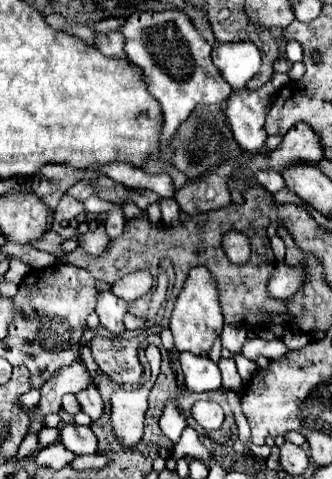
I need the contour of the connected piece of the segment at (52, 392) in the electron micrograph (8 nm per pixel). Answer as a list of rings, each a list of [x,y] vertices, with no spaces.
[[[74,362],[72,366],[60,368],[56,376],[52,376],[42,388],[40,388],[40,404],[36,408],[36,414],[46,416],[50,412],[60,412],[60,402],[64,394],[76,394],[92,384],[90,374],[86,372],[82,362]]]

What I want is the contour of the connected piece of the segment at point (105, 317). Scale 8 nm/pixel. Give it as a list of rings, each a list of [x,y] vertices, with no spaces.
[[[102,290],[98,292],[98,302],[96,302],[96,314],[100,316],[100,324],[104,328],[108,328],[114,334],[122,334],[124,332],[124,324],[122,318],[128,310],[128,304],[114,296],[110,290]]]

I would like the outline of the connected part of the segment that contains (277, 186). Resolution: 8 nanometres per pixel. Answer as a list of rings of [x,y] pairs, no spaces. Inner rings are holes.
[[[268,170],[268,172],[256,172],[256,174],[254,174],[254,178],[256,178],[256,180],[258,180],[258,184],[262,184],[270,194],[280,192],[280,190],[284,190],[284,188],[286,188],[284,178],[282,178],[282,174],[280,174],[280,172],[272,172],[272,170]]]

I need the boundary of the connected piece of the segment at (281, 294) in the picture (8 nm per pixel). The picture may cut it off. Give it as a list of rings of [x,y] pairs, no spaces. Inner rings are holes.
[[[278,264],[268,282],[268,294],[276,300],[286,300],[294,294],[304,280],[304,272],[300,268],[288,268],[286,264]]]

